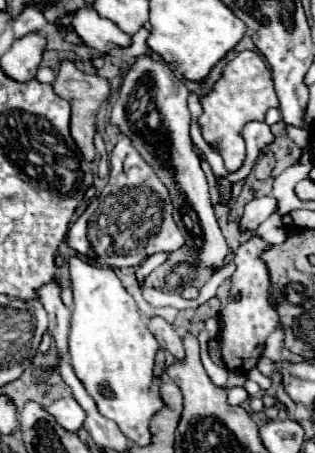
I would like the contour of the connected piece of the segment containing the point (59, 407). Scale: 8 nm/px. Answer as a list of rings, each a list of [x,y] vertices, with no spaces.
[[[73,396],[55,400],[55,402],[53,402],[51,406],[47,406],[45,410],[57,420],[59,426],[63,426],[63,428],[69,430],[69,432],[77,432],[77,430],[83,426],[85,412],[81,410],[81,406],[77,404],[77,400],[75,400]]]

